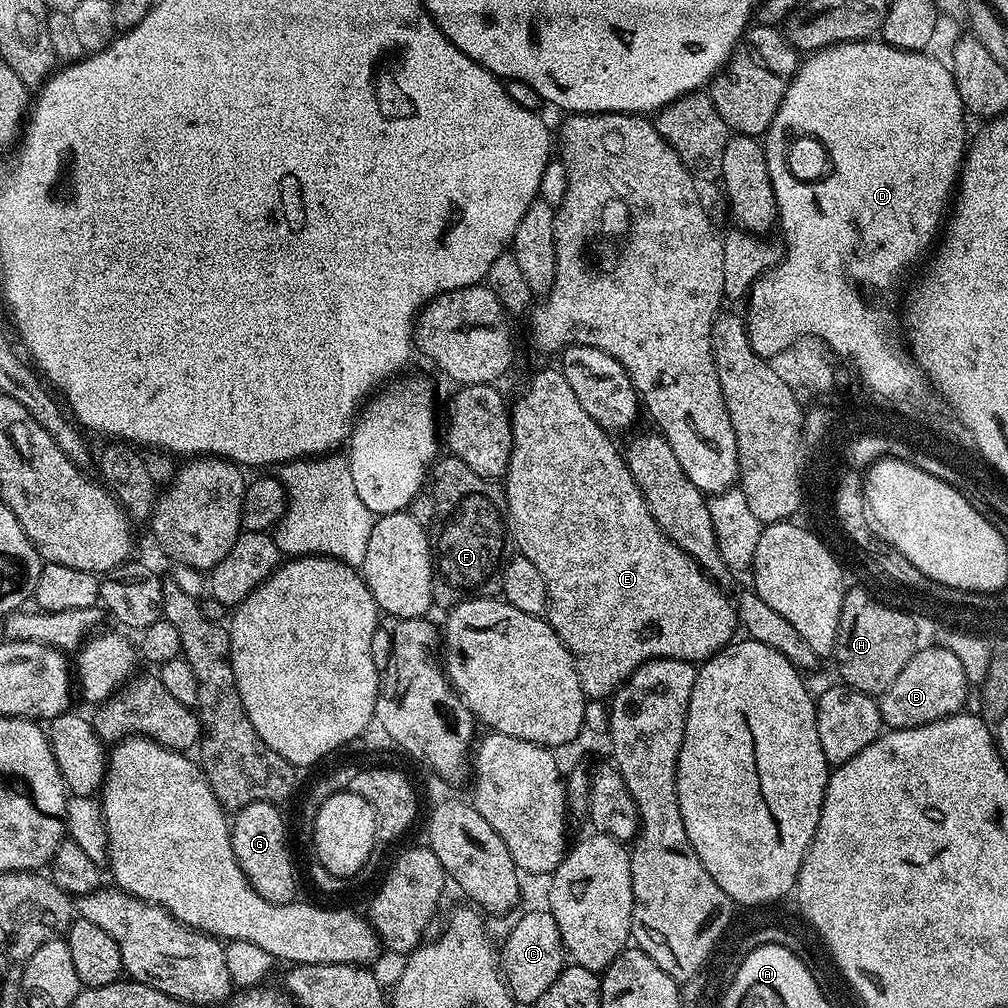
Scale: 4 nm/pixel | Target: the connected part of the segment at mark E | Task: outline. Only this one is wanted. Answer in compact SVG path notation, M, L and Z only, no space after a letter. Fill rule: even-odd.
M555 367L544 368L536 372L528 380L524 393L510 408L512 417L512 453L508 463L508 475L503 477L502 491L506 497L506 519L510 525L510 536L517 544L519 555L530 558L534 566L538 566L542 579L546 582L548 625L556 632L556 637L568 647L568 651L576 657L578 678L582 682L585 697L596 700L611 697L612 693L641 668L648 660L687 660L703 662L721 648L733 643L738 621L733 597L727 596L725 589L716 583L699 564L670 540L658 526L658 522L648 513L642 490L634 482L628 469L628 462L623 451L616 449L611 435L600 428L582 406L578 406L578 398L574 398L574 390L570 390L570 382L566 382L563 372Z

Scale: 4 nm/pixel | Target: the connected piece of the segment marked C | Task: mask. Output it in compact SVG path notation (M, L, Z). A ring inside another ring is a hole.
M528 912L508 932L504 940L504 949L498 952L501 973L506 977L509 992L517 1005L530 1006L558 978L558 974L566 966L564 943L560 940L558 926L551 912Z

